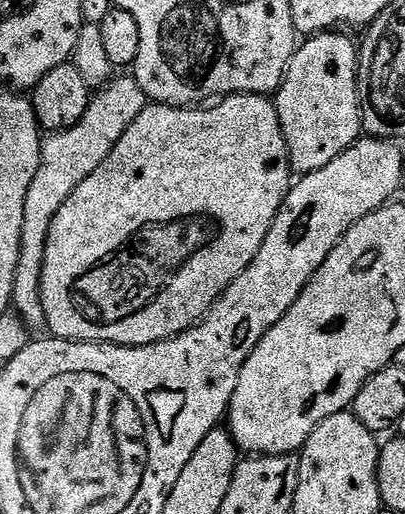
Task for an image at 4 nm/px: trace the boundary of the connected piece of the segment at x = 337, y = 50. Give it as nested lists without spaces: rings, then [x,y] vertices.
[[[322,32],[306,37],[294,52],[275,95],[289,164],[301,176],[327,168],[335,156],[351,148],[363,134],[357,91],[359,46],[345,34],[348,33]]]

